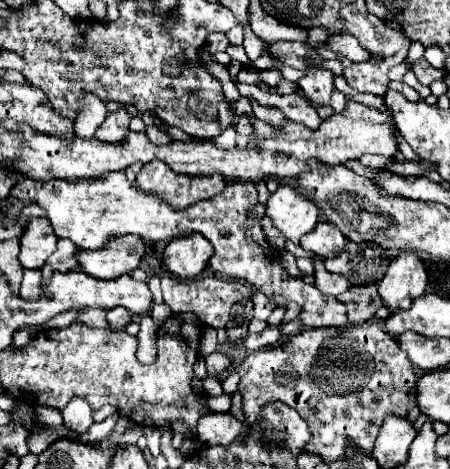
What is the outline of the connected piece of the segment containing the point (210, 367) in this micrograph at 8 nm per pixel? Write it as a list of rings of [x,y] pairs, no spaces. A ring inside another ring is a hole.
[[[212,352],[210,356],[206,356],[206,370],[208,370],[210,374],[220,376],[220,374],[224,374],[228,368],[230,368],[230,360],[228,360],[224,354]]]

